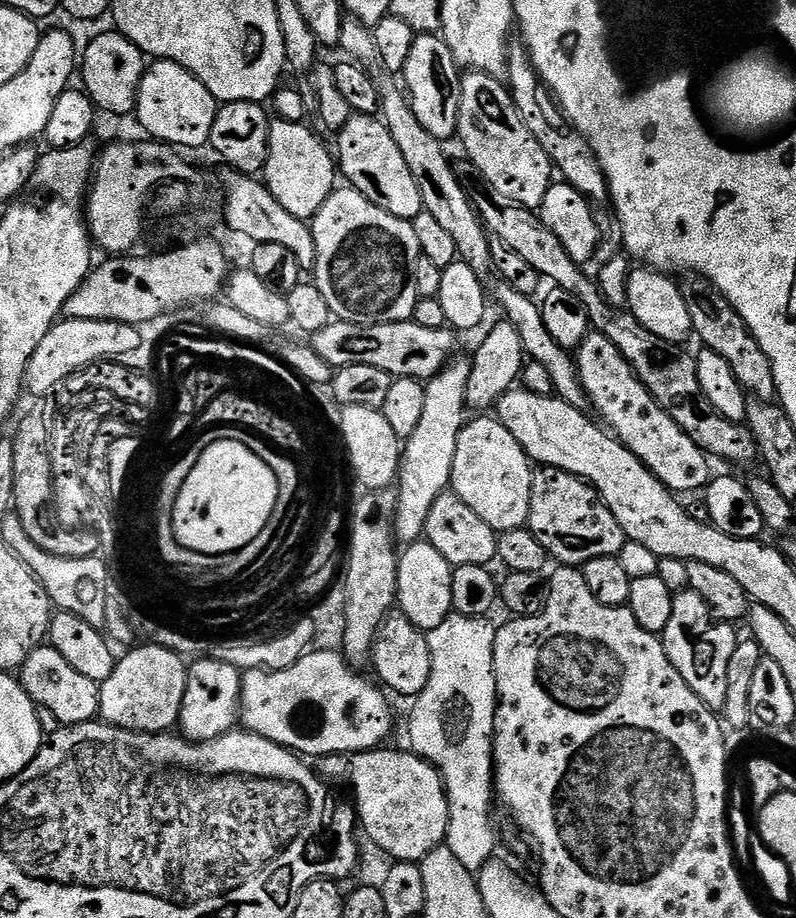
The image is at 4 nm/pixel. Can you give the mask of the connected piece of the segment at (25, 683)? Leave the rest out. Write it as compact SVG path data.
M51 646L35 648L18 670L20 685L26 690L33 704L49 708L61 724L87 724L97 719L100 710L100 685L90 678L78 674L58 650Z

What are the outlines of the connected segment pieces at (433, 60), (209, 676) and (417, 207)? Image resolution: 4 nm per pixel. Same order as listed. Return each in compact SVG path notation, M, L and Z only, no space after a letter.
M419 33L402 73L412 109L418 122L442 142L457 135L461 104L461 69L447 41L435 33Z
M215 658L197 659L196 665L188 668L188 685L186 694L182 698L182 710L178 721L179 731L185 740L213 740L224 736L237 727L240 718L240 691L242 690L242 673L239 668L230 666L226 662Z
M353 114L338 132L338 138L340 141L335 148L338 153L338 168L351 187L357 188L382 210L403 220L412 221L424 211L424 199L418 190L418 182L414 182L414 174L410 174L410 166L406 166L406 158L402 158L402 150L398 150L383 119Z

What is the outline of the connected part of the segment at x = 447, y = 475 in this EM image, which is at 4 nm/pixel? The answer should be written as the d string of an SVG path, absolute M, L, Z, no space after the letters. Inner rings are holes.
M453 359L448 365L425 383L426 406L422 413L422 419L414 434L410 434L402 444L402 459L398 473L398 510L396 511L396 540L401 545L417 543L424 536L426 518L430 518L430 506L434 506L434 498L438 498L443 492L449 491L454 470L454 454L458 454L458 434L464 429L466 415L469 411L466 398L467 382L470 379L471 359Z

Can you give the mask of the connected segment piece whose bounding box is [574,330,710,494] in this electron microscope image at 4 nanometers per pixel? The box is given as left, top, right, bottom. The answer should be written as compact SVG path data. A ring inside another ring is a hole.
M595 330L589 331L588 337L581 342L579 348L575 349L574 359L588 400L596 407L595 415L607 425L611 435L615 436L620 443L625 444L668 487L669 492L696 494L709 483L709 457L692 441L690 434L686 434L682 430L682 426L678 426L678 422L674 422L674 418L670 418L670 414L666 414L666 410L662 410L662 406L658 406L658 402L650 394L650 390L646 390L646 386L642 386L638 374L634 374L630 362L626 362L626 358L622 358L622 350L618 350L618 346L614 346L614 342L610 342L610 338L606 338L606 334Z

